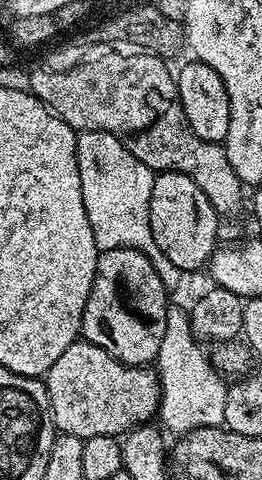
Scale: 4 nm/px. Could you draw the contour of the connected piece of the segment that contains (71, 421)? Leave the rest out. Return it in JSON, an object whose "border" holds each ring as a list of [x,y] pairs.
{"border":[[[81,338],[74,341],[52,366],[44,377],[46,393],[50,399],[50,414],[54,418],[54,427],[59,433],[67,432],[81,440],[97,436],[121,437],[132,428],[153,421],[158,416],[158,406],[162,403],[162,385],[158,373],[150,366],[122,364],[114,360],[112,354],[100,350],[100,346],[90,344]]]}

